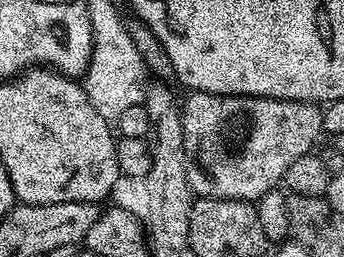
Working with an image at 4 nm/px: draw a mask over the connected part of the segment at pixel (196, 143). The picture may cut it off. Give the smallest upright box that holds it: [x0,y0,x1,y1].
[180,91,322,202]

